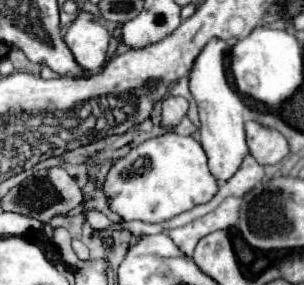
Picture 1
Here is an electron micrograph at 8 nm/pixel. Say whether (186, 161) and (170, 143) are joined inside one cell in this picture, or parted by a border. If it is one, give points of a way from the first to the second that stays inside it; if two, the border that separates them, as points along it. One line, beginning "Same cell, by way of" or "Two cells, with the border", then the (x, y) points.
Same cell, by way of (180, 153)

